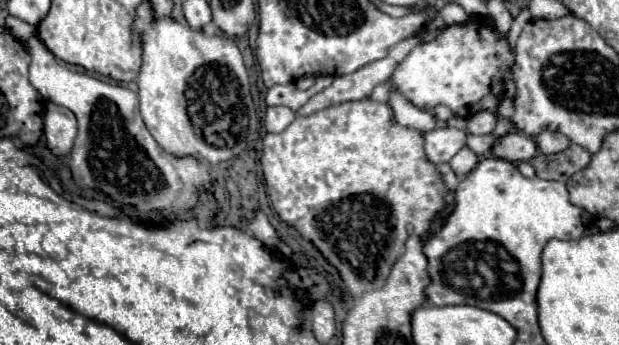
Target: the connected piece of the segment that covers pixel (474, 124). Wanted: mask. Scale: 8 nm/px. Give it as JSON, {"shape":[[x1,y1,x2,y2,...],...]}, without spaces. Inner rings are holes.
{"shape":[[478,112,466,120,468,134,490,134,496,126,496,116,490,112]]}

